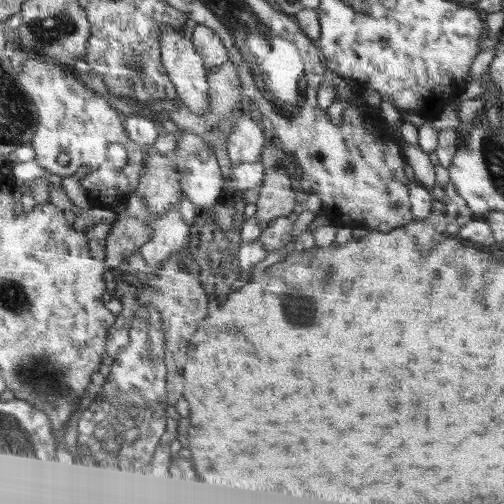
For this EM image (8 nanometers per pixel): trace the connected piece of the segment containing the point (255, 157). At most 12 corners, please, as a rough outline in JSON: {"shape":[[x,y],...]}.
{"shape":[[246,109],[226,152],[231,163],[261,160],[264,134]]}

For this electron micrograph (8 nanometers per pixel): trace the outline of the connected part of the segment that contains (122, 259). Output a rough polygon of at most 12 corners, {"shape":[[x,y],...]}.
{"shape":[[123,215],[106,237],[106,262],[118,271],[151,240],[147,221]]}

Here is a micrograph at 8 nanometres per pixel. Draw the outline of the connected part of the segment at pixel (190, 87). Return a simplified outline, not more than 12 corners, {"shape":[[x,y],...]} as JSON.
{"shape":[[164,28],[163,68],[182,111],[206,117],[205,62],[178,28]]}

